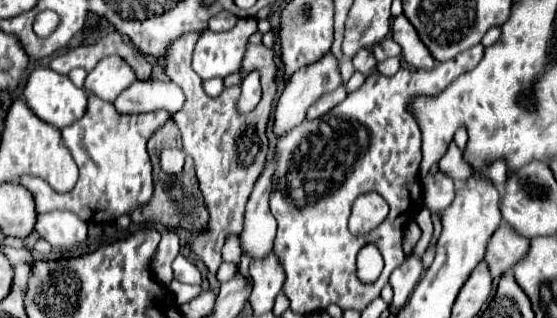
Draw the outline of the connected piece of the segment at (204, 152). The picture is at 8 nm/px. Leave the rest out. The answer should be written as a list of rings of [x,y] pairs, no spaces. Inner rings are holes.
[[[190,32],[172,44],[170,54],[166,56],[166,74],[170,74],[170,80],[176,82],[186,96],[182,110],[175,113],[172,118],[182,134],[182,142],[184,142],[182,152],[194,158],[200,190],[202,190],[206,208],[210,212],[208,228],[192,240],[192,250],[198,258],[202,258],[208,272],[216,274],[216,270],[222,262],[220,250],[222,250],[224,238],[232,232],[242,232],[244,208],[246,208],[248,196],[252,192],[252,184],[260,176],[260,172],[266,164],[266,158],[268,158],[266,128],[270,124],[272,108],[274,108],[274,100],[276,100],[276,92],[278,92],[278,84],[276,84],[278,60],[276,60],[274,50],[270,50],[266,46],[248,44],[246,56],[242,62],[242,76],[246,76],[252,68],[260,70],[262,100],[252,112],[240,114],[236,108],[238,98],[240,98],[238,86],[226,88],[220,98],[212,98],[204,92],[202,80],[192,70],[190,58],[192,58],[192,50],[194,50],[198,36],[200,34]]]

